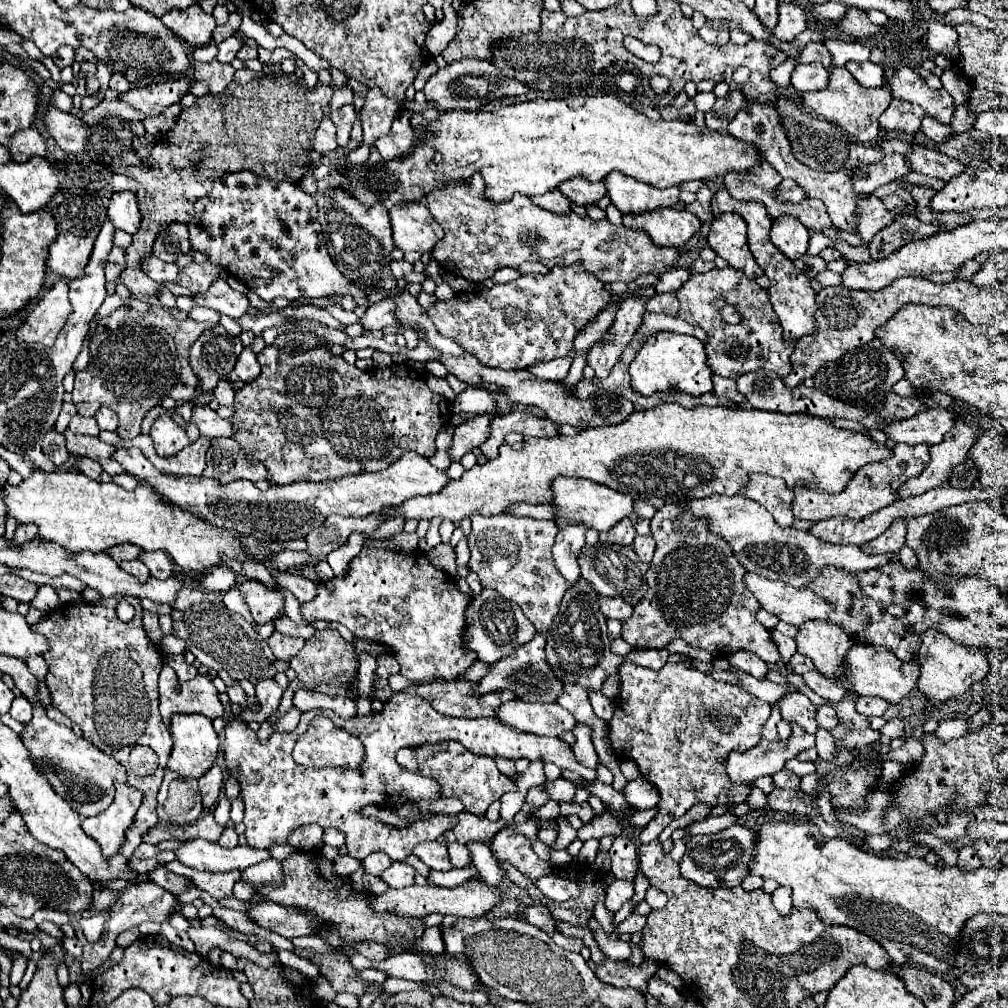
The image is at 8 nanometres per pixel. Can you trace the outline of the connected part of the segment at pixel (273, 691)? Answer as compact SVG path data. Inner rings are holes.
M265 679L265 681L259 681L257 683L257 699L261 703L261 713L255 713L255 715L249 715L249 718L239 718L247 723L250 721L267 721L279 707L279 701L281 701L281 695L283 695L283 689L273 681L273 679Z

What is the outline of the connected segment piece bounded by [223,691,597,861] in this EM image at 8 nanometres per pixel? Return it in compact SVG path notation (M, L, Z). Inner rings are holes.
M403 691L393 693L387 701L383 711L369 713L363 717L351 717L341 719L331 709L311 709L301 715L299 725L289 733L273 733L269 741L263 745L259 743L255 731L247 727L247 723L233 719L225 727L225 743L223 743L223 757L225 757L225 769L229 775L237 777L239 783L239 797L245 805L245 817L243 823L247 827L245 837L247 845L255 849L267 849L275 843L287 843L287 837L293 829L309 823L317 823L321 827L335 827L346 835L346 847L348 853L356 859L365 859L371 851L385 851L393 861L403 861L411 855L413 847L421 841L435 841L445 831L453 829L457 823L457 815L439 815L435 819L423 819L413 823L407 829L395 829L381 821L375 821L371 817L365 817L361 809L365 805L377 805L377 807L389 807L389 805L405 805L405 803L417 803L417 801L435 801L439 799L439 783L437 779L415 775L413 771L405 771L395 761L395 753L401 747L419 747L423 743L436 743L441 741L459 741L463 745L469 745L471 753L483 755L483 757L505 757L505 759L547 759L549 763L555 763L561 769L571 769L579 773L587 781L595 781L597 771L583 767L575 761L575 755L569 745L565 745L557 737L539 737L523 731L515 731L513 727L505 727L497 719L457 719L439 715L425 699L419 699L417 695L405 695ZM313 715L325 715L329 719L335 719L339 727L345 727L349 733L357 735L363 745L367 759L365 763L355 771L345 769L313 769L307 771L299 767L293 757L293 745L295 737L303 735L309 719Z

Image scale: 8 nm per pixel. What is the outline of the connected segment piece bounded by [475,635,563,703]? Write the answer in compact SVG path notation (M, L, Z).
M535 635L531 643L519 647L513 655L491 663L489 673L477 683L475 695L483 695L487 691L501 691L501 689L507 689L517 699L529 703L555 703L559 699L559 695L563 693L563 683L561 679L555 679L555 673L545 661L545 639L541 635Z

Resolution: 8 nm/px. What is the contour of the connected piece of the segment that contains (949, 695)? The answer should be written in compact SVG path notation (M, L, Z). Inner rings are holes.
M925 631L921 637L921 653L917 655L919 663L919 679L917 689L927 697L931 707L939 707L959 695L965 695L967 689L981 681L987 675L987 653L985 651L969 651L959 643L953 643L947 635L937 631Z

